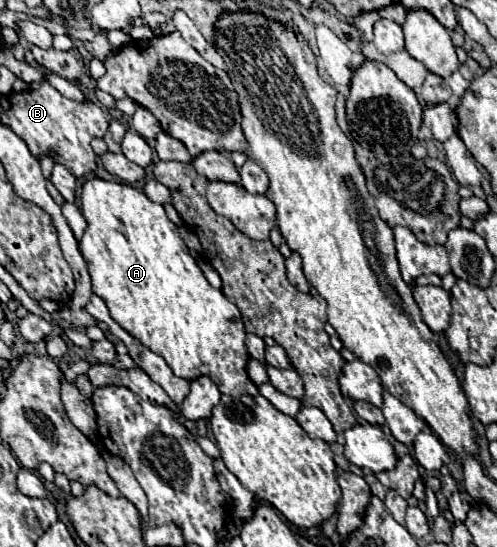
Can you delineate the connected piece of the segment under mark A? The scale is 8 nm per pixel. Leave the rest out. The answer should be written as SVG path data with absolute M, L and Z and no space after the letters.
M95 176L95 178L87 178L87 182L83 184L83 190L81 190L81 210L83 210L83 216L85 216L85 220L87 220L87 230L85 230L83 238L79 240L79 250L81 250L81 254L83 254L85 262L87 262L87 268L89 268L93 292L105 302L105 306L109 308L111 318L113 318L123 330L127 330L133 338L137 338L143 346L147 346L147 348L153 350L155 354L163 356L175 376L181 376L181 378L185 378L185 380L195 380L197 376L203 374L203 376L209 376L209 378L217 384L217 388L219 388L221 394L227 394L227 396L241 396L241 394L257 396L259 390L257 390L257 386L249 380L247 370L245 370L245 368L247 368L247 362L249 362L249 354L247 354L247 348L245 348L245 344L243 344L243 340L245 340L245 326L243 326L241 314L239 314L237 306L231 304L231 302L223 296L221 290L213 288L213 286L207 282L207 278L203 276L203 272L201 272L201 268L197 266L195 258L189 254L189 248L187 248L185 242L181 240L181 236L179 236L175 224L167 218L163 206L151 202L141 190L137 190L137 188L133 188L133 186L129 186L129 184L123 184L123 182L109 182L109 180L101 180L101 178Z

